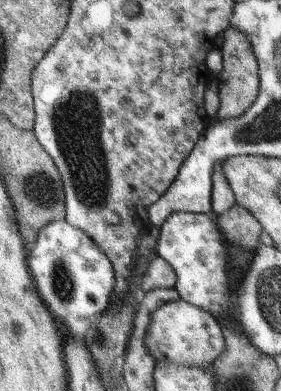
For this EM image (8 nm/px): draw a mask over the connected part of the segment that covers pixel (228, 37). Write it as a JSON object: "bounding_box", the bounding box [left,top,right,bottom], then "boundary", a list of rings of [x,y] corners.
{"bounding_box":[213,26,259,123],"boundary":[[[229,26],[225,30],[223,46],[220,51],[223,56],[223,67],[219,74],[219,100],[220,107],[213,118],[217,123],[222,119],[235,119],[246,113],[255,104],[259,96],[259,64],[251,46],[250,38],[242,31]]]}

